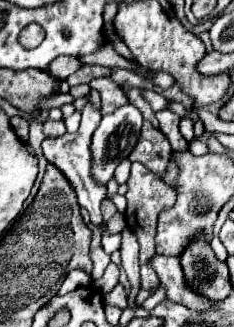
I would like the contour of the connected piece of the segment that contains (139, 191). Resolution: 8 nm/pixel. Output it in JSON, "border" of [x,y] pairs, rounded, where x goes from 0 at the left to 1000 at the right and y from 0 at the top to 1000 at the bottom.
{"border":[[[564,498],[564,523],[556,523],[556,541],[547,541],[538,609],[547,609],[547,633],[538,633],[538,651],[530,651],[538,657],[538,682],[581,713],[590,743],[598,743],[598,884],[675,884],[684,878],[684,853],[675,853],[667,829],[641,810],[641,792],[667,780],[667,768],[658,768],[667,670],[675,670],[675,651],[692,639],[744,627],[752,584],[726,566],[709,566],[675,535],[632,523],[615,505]]]}

